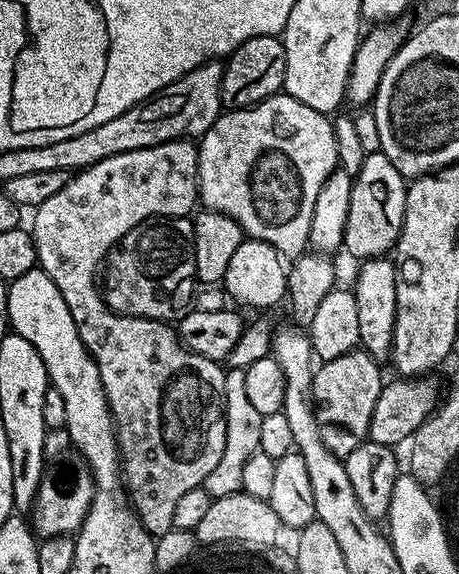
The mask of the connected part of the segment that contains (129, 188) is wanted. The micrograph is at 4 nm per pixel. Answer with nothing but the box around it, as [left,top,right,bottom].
[32,138,226,538]

